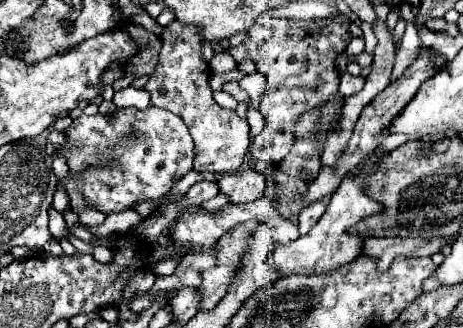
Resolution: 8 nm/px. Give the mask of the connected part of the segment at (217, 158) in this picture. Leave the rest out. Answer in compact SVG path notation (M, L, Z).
M171 22L165 30L163 30L163 48L159 52L159 64L155 66L155 72L149 76L145 90L151 94L151 106L157 108L165 108L173 114L177 114L179 118L183 118L183 122L187 122L187 128L193 136L195 142L195 160L193 160L193 168L197 172L213 172L213 174L231 174L237 172L243 156L247 152L249 146L249 126L245 118L239 118L233 110L225 110L221 108L215 100L213 100L213 92L209 88L209 66L203 62L201 58L201 46L203 40L199 38L199 30L189 28L183 30L183 26L179 26L179 22Z

